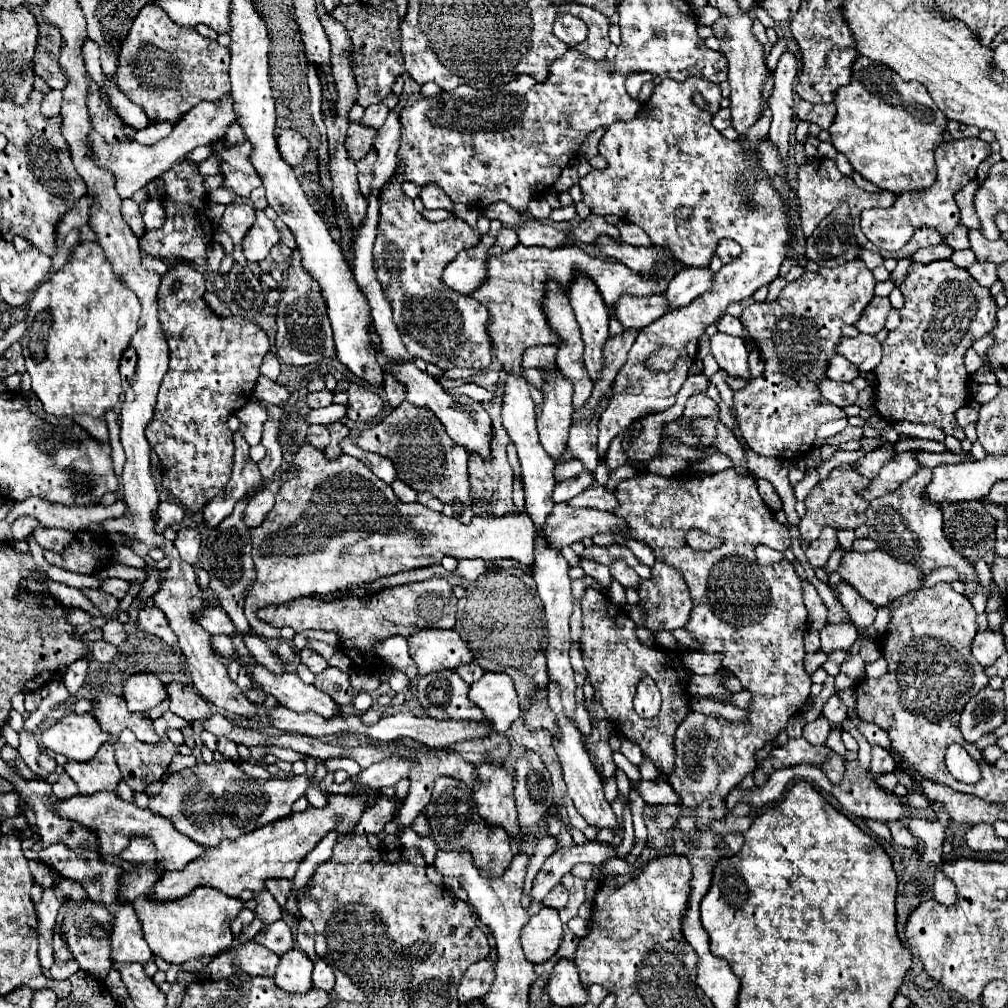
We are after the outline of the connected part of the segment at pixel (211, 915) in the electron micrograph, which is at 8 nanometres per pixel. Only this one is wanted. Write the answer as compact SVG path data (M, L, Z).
M199 886L177 900L157 900L151 894L141 894L133 900L133 908L153 956L169 964L183 964L205 954L215 956L233 942L229 924L243 910L243 902L239 898L227 898L215 888Z

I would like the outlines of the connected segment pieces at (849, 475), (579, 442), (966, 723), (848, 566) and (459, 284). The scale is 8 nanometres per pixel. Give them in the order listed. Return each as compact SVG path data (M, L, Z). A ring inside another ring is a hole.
M851 464L831 470L831 474L825 480L821 480L805 498L807 514L801 518L801 524L799 524L801 538L813 542L815 538L819 538L819 534L825 526L831 526L835 530L839 530L839 528L855 530L857 526L865 524L865 510L869 504L863 498L859 498L859 490L863 490L867 486L869 486L869 480L855 474L855 470L851 470Z
M613 384L609 386L609 390L603 394L601 402L599 402L599 410L593 414L593 418L583 418L575 424L571 424L569 428L569 438L567 438L567 452L575 458L581 460L585 464L585 470L593 472L599 464L599 456L597 456L597 434L599 434L599 418L603 414L603 410L609 406L609 400L613 398Z
M987 686L967 702L959 716L959 730L967 742L975 742L1003 724L1003 700L1003 690Z
M873 550L873 552L865 552L865 554L845 552L841 566L839 566L839 574L847 584L855 586L855 590L875 606L885 606L887 602L917 590L925 578L925 574L921 572L921 568L917 564L901 562L883 550Z
M479 242L475 248L461 250L455 260L447 264L441 282L459 294L471 294L483 278L483 258L489 256L487 248L489 244Z

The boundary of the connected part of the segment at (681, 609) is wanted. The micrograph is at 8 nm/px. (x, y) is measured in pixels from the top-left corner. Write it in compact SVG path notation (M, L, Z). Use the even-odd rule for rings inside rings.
M655 562L655 566L651 568L651 578L641 580L635 586L635 590L639 594L639 606L647 616L643 618L645 628L653 632L661 632L661 630L681 628L687 622L691 612L691 598L687 594L687 584L683 584L679 574L675 574L675 570L671 570L671 566L667 566L665 562Z

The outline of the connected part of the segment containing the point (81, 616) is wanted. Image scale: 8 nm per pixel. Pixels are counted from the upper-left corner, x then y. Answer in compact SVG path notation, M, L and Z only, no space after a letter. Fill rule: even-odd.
M70 608L67 620L73 626L79 626L87 623L92 616L80 608Z

